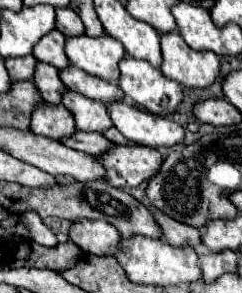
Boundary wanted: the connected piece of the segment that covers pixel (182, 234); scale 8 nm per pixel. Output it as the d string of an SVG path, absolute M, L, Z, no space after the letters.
M155 212L155 220L159 222L159 226L165 234L165 240L171 246L175 246L175 248L185 248L185 246L197 248L197 246L201 246L201 232L197 228L181 224L181 222L165 216L163 212Z

